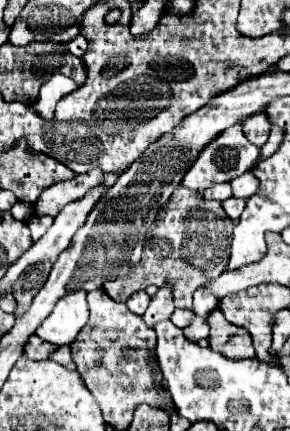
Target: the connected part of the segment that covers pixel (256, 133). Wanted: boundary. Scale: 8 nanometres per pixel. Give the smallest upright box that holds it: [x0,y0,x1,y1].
[243,115,271,147]

